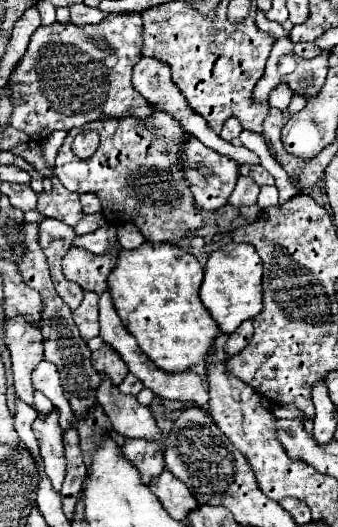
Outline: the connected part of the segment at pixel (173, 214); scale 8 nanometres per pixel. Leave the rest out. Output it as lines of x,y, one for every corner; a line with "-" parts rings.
152,106
152,114
142,122
136,118
96,120
94,130
100,132
100,148
90,160
78,160
70,152
70,144
80,130
82,128
68,130
68,136
58,150
54,172
70,192
96,194
108,222
132,222
148,242
178,242
204,226
204,218
190,192
190,184
178,166
180,144
190,134
174,116

